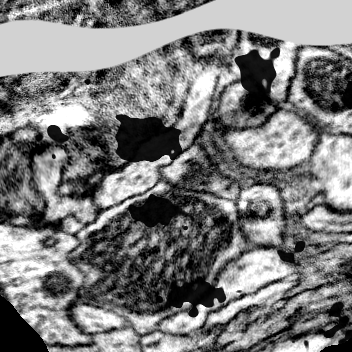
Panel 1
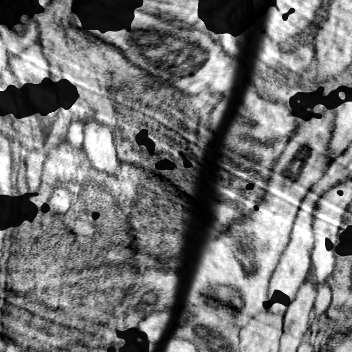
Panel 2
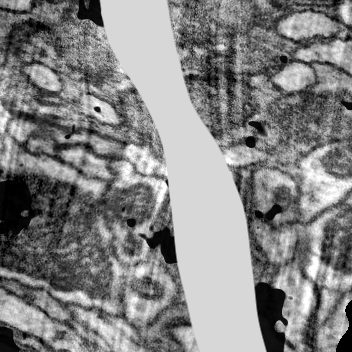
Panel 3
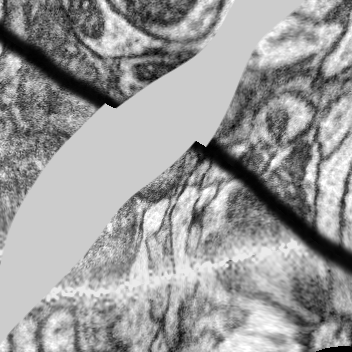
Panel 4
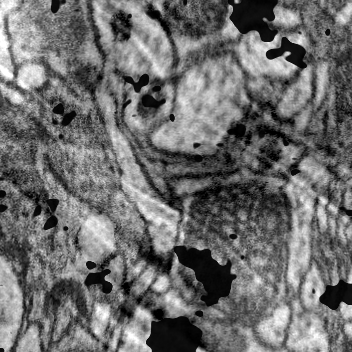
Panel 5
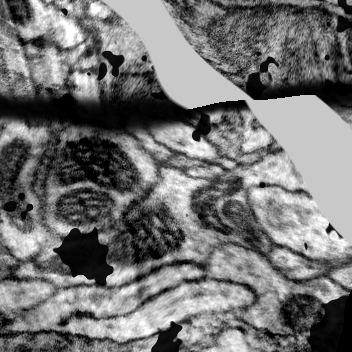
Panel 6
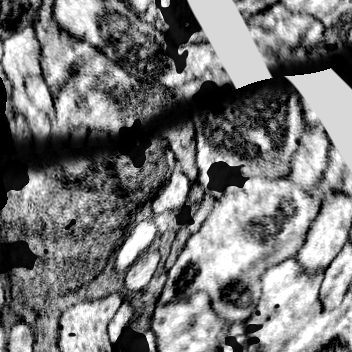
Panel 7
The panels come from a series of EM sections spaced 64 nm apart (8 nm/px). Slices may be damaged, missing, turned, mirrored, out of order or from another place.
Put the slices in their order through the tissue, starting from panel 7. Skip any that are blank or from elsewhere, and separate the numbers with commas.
7, 2, 6, 4, 3, 1, 5

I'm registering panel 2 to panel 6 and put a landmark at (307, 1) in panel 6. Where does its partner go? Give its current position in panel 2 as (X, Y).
(1, 303)

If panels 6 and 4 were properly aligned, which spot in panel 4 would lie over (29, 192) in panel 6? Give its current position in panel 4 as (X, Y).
(241, 122)

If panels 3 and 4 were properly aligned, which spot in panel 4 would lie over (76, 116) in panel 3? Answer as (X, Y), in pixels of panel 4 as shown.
(162, 224)

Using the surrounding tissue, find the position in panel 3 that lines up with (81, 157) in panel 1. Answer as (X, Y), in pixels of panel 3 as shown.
(77, 112)

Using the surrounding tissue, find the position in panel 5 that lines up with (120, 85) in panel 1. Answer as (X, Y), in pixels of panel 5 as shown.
(82, 177)

